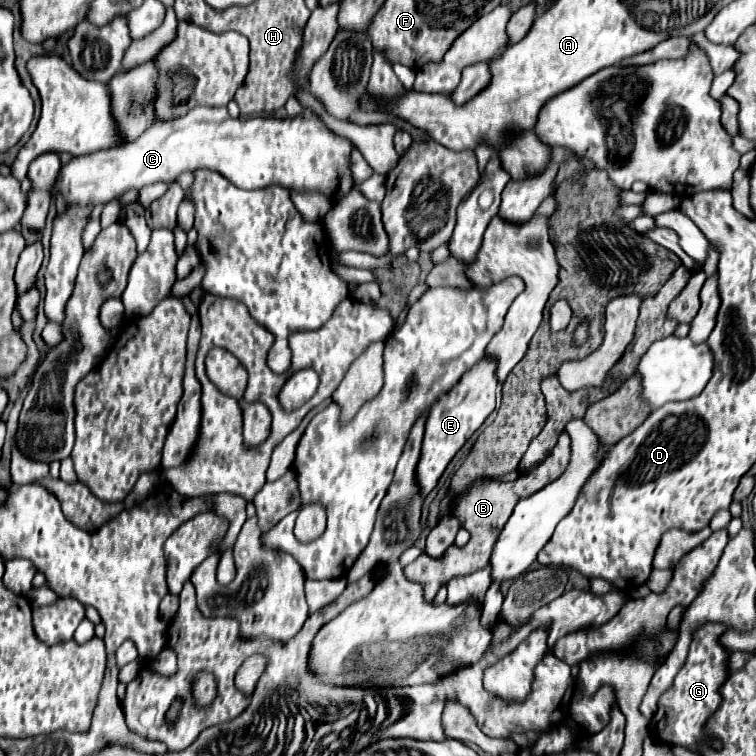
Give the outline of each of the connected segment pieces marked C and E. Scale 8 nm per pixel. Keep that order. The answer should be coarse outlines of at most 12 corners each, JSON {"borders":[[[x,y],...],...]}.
{"borders":[[[308,109],[158,119],[74,157],[54,191],[100,205],[214,169],[332,199],[354,147]],[[482,357],[430,407],[416,469],[428,495],[496,407]]]}

